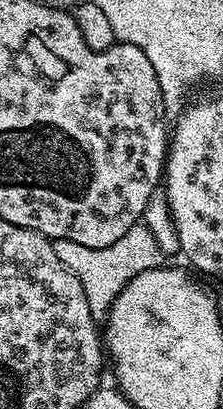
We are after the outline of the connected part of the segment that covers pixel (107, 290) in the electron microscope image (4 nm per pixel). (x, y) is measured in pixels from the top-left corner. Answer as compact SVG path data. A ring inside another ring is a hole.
M141 224L128 228L128 232L124 232L124 236L116 240L116 244L108 244L108 248L84 248L84 244L63 238L55 238L53 243L60 264L64 264L64 268L68 268L68 272L72 272L76 280L80 280L80 288L84 288L84 296L88 296L88 308L95 316L108 315L110 306L134 278L149 270L159 269L164 262L164 256L160 248L156 248L152 232L148 232L148 228Z

